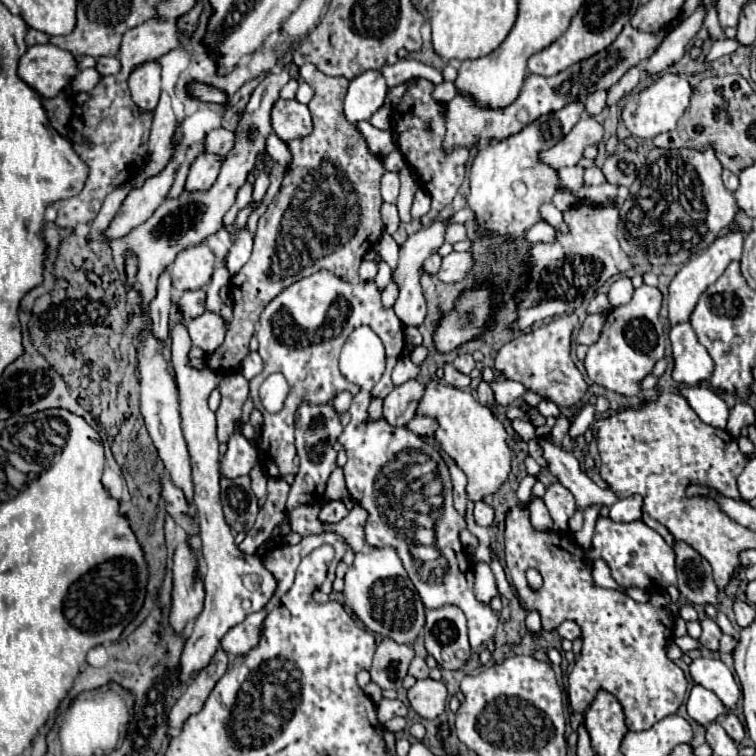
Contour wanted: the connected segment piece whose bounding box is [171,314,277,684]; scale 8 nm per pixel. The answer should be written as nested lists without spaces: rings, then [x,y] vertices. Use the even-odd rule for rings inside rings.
[[[179,314],[179,324],[171,332],[171,362],[175,366],[179,400],[181,400],[181,428],[183,428],[183,436],[187,440],[187,448],[193,462],[193,482],[195,482],[193,502],[199,514],[201,556],[203,556],[203,566],[205,566],[205,570],[201,570],[201,578],[205,584],[205,608],[197,616],[193,634],[187,638],[181,652],[179,680],[183,684],[191,682],[193,676],[211,662],[227,630],[239,624],[245,616],[261,610],[277,588],[277,580],[263,566],[259,556],[241,554],[241,550],[233,542],[233,532],[223,518],[223,510],[219,502],[219,442],[215,436],[215,412],[211,412],[207,406],[207,398],[211,390],[219,386],[221,374],[209,368],[203,368],[203,370],[189,368],[187,354],[191,350],[191,340],[189,340],[185,324],[187,324],[185,318]]]

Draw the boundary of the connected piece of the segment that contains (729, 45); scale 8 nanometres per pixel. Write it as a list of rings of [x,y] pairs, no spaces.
[[[725,38],[714,43],[710,53],[706,56],[705,61],[714,61],[723,55],[730,54],[737,50],[739,42],[734,39]]]

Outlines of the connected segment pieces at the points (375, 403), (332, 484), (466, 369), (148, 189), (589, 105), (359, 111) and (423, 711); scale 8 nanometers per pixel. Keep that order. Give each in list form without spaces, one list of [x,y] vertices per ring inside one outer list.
[[[373,398],[367,410],[367,420],[365,422],[375,422],[382,417],[382,399]]]
[[[335,468],[329,476],[329,482],[327,482],[327,490],[325,490],[325,496],[329,500],[343,500],[347,496],[347,488],[345,488],[345,478],[343,478],[343,470],[341,468]]]
[[[459,354],[455,360],[453,360],[453,366],[463,372],[463,374],[469,374],[473,368],[475,368],[475,360],[471,354]]]
[[[169,162],[169,166],[161,174],[149,178],[141,188],[131,190],[103,236],[107,240],[117,240],[129,234],[139,224],[143,224],[167,198],[167,192],[173,184],[173,174],[175,174],[175,162]]]
[[[597,90],[593,94],[589,94],[587,102],[585,102],[585,110],[591,114],[591,116],[597,116],[603,108],[605,108],[605,98],[607,98],[607,92],[605,90]]]
[[[367,70],[349,82],[349,90],[343,102],[345,118],[351,124],[369,120],[385,100],[387,84],[377,70]]]
[[[431,678],[417,680],[415,686],[407,690],[407,700],[421,718],[437,718],[445,710],[447,688],[443,682],[435,682]]]

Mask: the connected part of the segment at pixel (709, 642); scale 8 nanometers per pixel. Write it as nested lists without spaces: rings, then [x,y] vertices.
[[[705,618],[705,620],[701,622],[701,628],[703,628],[701,638],[699,638],[701,646],[703,646],[705,650],[709,650],[709,652],[717,652],[717,650],[719,650],[719,638],[721,638],[723,632],[721,632],[719,626],[715,624],[715,620],[711,620],[711,618]]]

